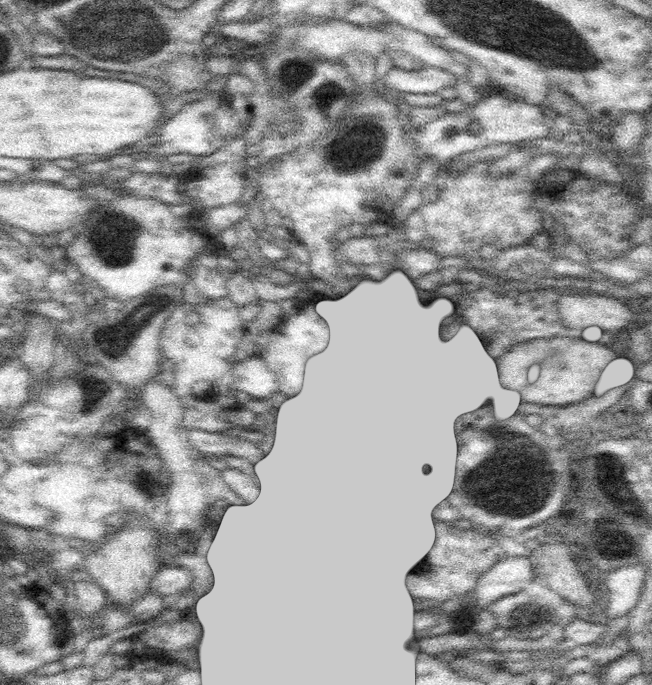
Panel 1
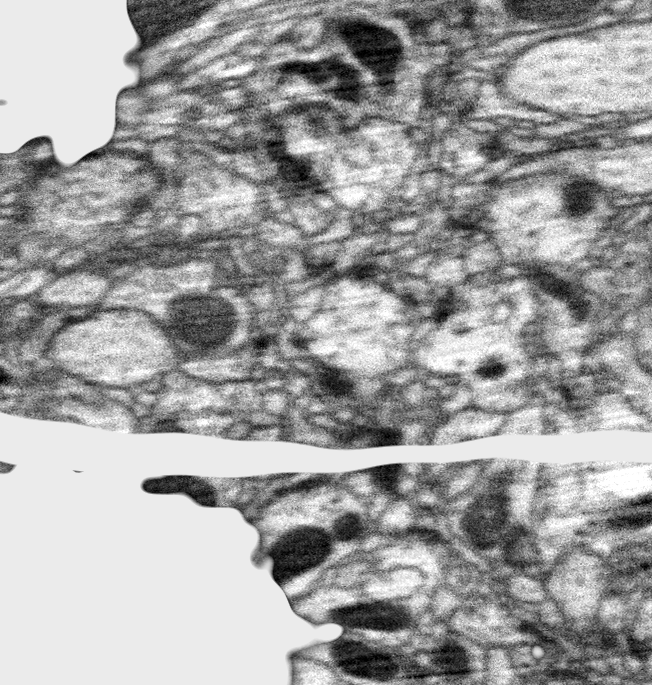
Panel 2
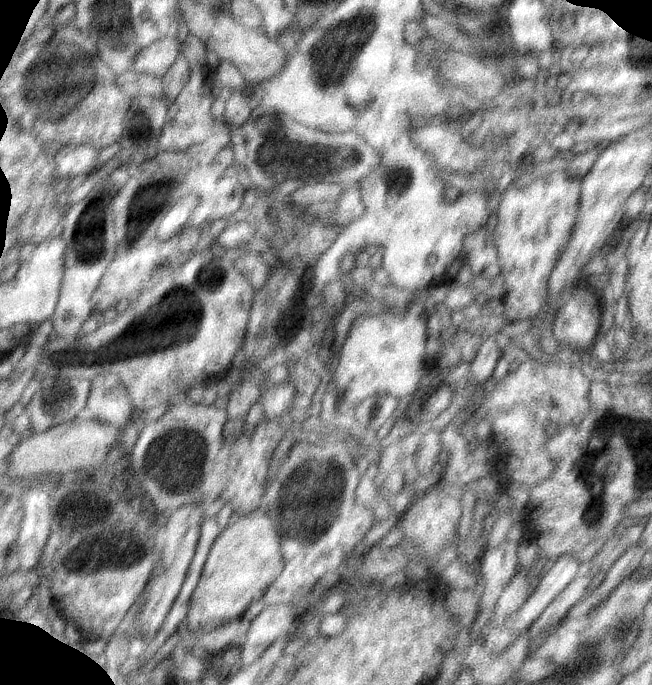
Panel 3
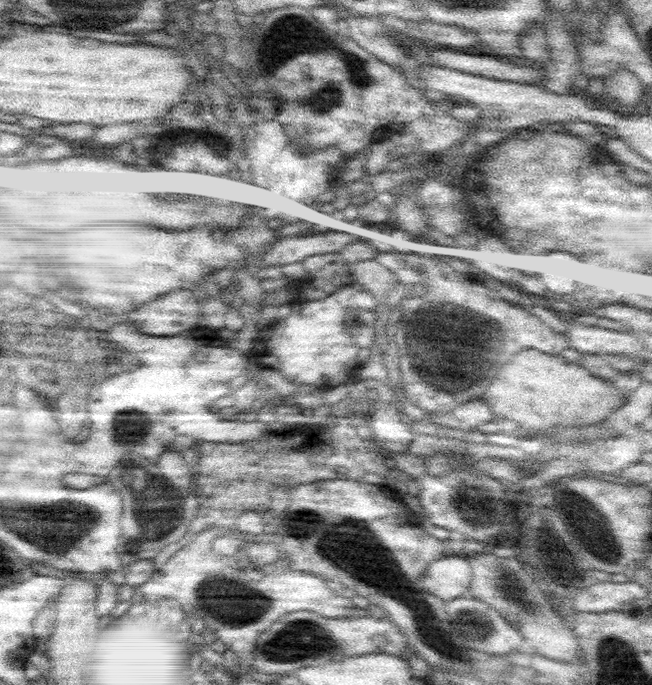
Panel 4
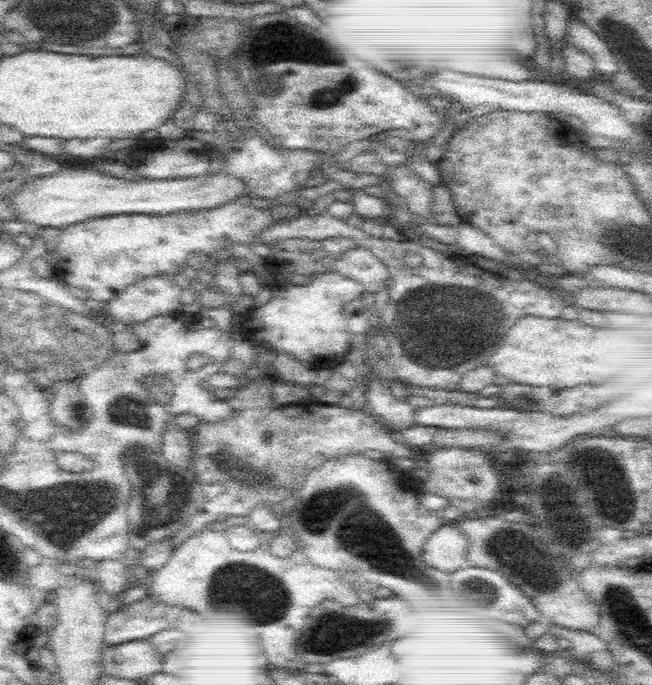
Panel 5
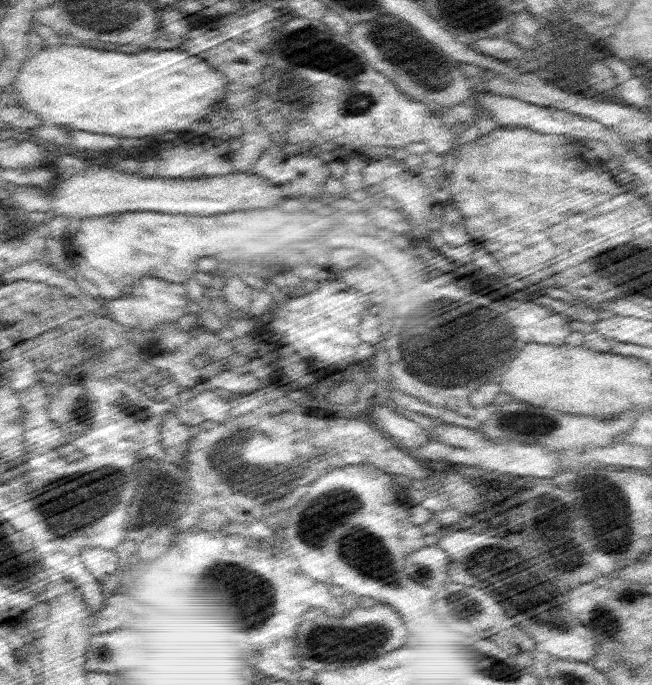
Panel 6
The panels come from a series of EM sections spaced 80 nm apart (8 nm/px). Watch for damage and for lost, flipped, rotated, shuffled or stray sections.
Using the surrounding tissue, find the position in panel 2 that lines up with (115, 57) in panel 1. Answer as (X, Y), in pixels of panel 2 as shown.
(558, 15)

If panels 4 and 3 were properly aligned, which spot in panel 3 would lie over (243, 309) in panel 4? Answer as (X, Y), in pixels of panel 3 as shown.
(455, 311)

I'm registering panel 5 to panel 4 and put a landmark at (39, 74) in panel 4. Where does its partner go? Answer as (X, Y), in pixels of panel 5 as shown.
(21, 92)

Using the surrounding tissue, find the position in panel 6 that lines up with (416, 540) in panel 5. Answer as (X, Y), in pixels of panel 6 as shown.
(409, 555)

